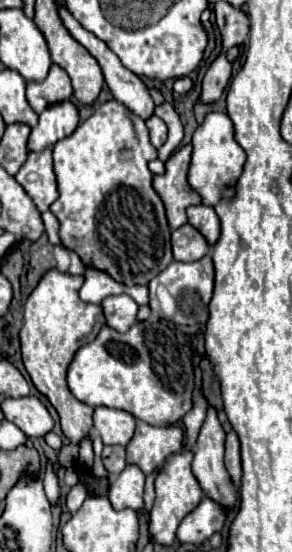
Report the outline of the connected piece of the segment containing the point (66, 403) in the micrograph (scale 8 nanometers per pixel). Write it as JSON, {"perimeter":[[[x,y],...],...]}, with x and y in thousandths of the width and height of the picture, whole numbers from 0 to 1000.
{"perimeter":[[[175,487],[147,498],[120,527],[92,538],[92,549],[79,556],[79,592],[65,603],[72,618],[72,650],[79,661],[127,701],[134,712],[147,712],[168,730],[195,741],[209,759],[209,777],[229,795],[229,803],[202,817],[202,839],[216,846],[250,846],[264,839],[271,803],[305,792],[318,774],[318,737],[264,726],[236,701],[229,701],[229,668],[271,636],[271,629],[312,621],[332,603],[346,600],[360,574],[339,553],[284,549],[271,542],[271,520],[284,513],[284,502],[250,502],[236,495],[202,495],[195,487]]]}

